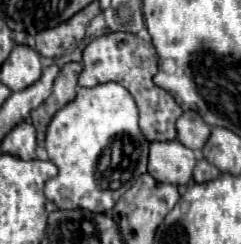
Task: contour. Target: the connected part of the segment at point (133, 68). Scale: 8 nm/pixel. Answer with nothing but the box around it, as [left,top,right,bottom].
[78,33,182,141]

